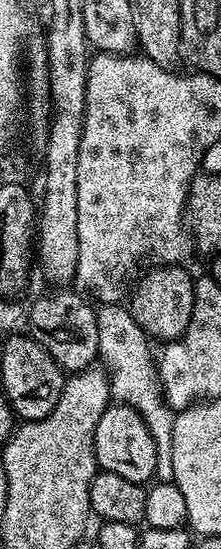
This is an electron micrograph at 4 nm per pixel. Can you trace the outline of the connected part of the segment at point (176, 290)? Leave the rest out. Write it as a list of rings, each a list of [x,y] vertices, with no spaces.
[[[182,264],[156,266],[153,270],[146,271],[137,282],[133,283],[129,291],[130,314],[146,337],[151,340],[159,338],[159,343],[162,344],[175,342],[188,328],[188,320],[192,320],[195,279],[190,278],[189,272],[184,267],[185,265]]]

